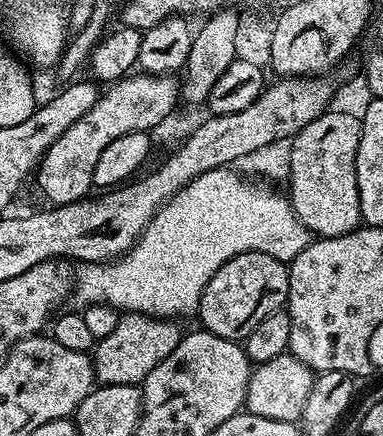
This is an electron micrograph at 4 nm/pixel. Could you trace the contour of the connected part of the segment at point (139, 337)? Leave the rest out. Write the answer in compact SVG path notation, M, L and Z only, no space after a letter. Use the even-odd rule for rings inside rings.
M120 314L109 337L98 340L93 348L96 380L102 385L139 385L173 349L181 338L180 324L174 319L154 319L151 315Z

